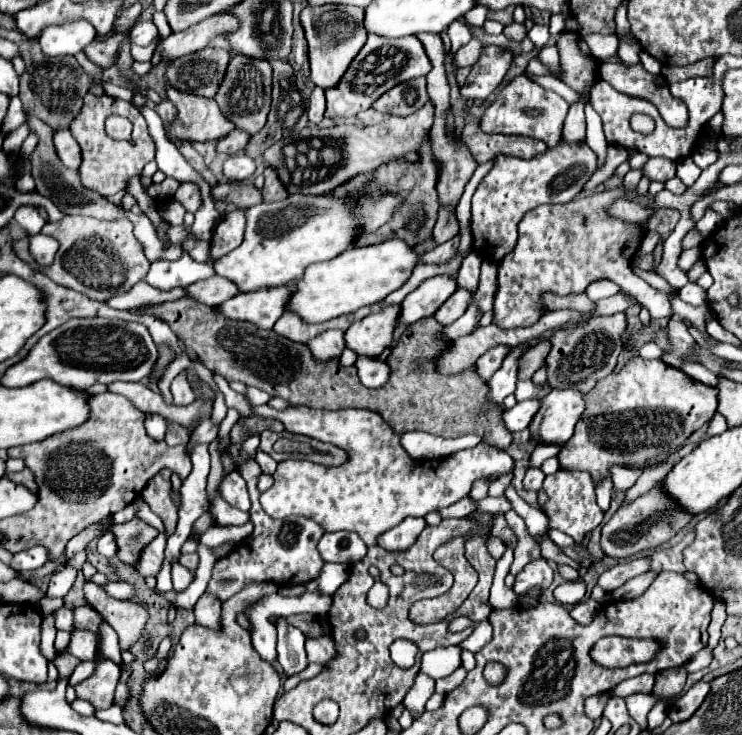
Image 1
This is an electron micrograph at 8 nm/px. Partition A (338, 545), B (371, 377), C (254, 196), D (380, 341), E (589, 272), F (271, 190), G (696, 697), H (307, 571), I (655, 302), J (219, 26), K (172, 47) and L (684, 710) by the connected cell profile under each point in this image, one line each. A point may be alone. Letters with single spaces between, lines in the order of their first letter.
A
B
C
D
E I
F
G L
H
J K

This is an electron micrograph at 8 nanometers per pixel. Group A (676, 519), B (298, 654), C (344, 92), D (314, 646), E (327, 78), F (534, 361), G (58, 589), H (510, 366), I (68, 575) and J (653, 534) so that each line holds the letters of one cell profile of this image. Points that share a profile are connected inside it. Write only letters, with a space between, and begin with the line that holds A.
A J
B
C
D
E
F
G I
H

